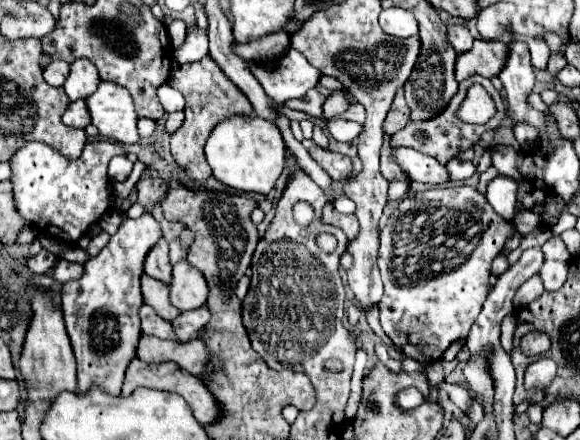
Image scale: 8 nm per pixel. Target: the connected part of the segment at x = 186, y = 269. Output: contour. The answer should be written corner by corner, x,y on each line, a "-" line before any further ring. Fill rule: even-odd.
179,262
173,268
173,282
169,284
171,288
171,302
177,310
195,310
201,308
207,302
207,282
203,274
193,268
189,262
183,264

